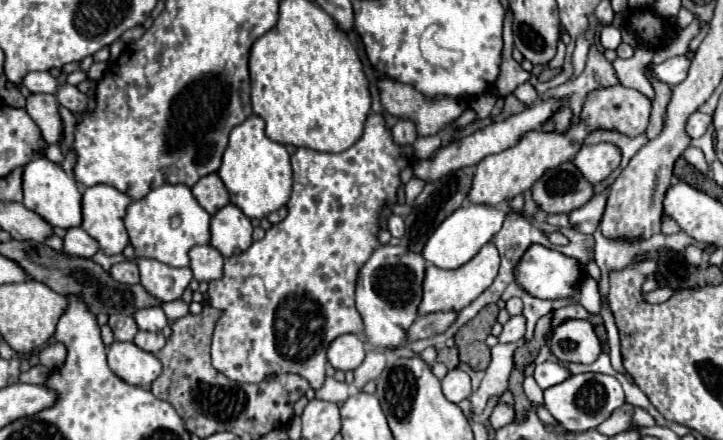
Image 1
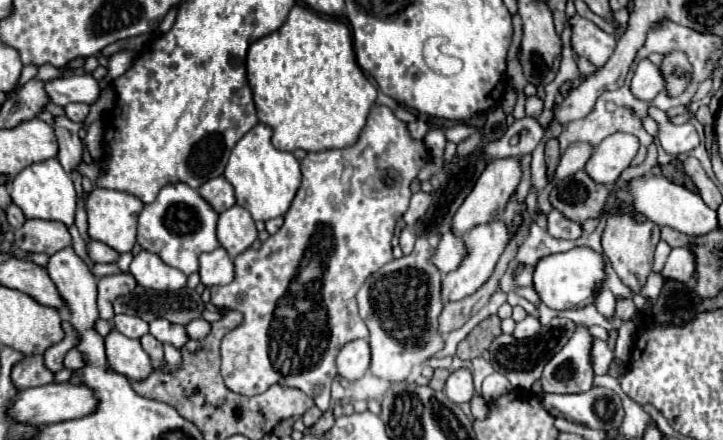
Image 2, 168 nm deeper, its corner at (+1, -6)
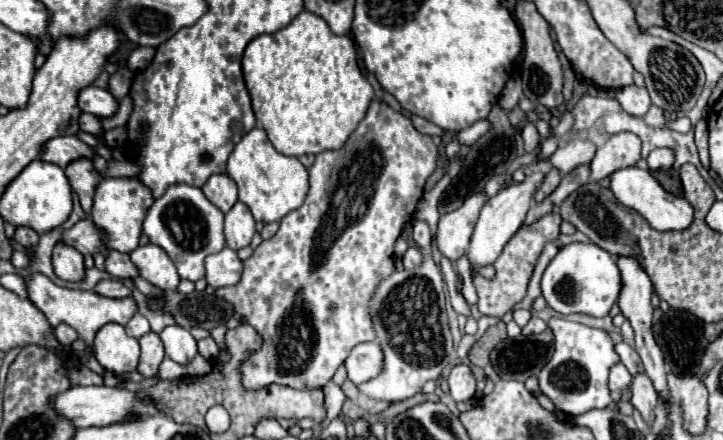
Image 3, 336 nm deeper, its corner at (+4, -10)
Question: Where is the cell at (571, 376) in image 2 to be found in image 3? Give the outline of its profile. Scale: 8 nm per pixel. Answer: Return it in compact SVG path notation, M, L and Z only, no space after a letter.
M550 318L548 326L554 332L554 354L538 374L540 390L554 402L556 410L570 416L578 416L594 408L608 408L612 404L608 372L612 364L620 362L610 334L566 318Z

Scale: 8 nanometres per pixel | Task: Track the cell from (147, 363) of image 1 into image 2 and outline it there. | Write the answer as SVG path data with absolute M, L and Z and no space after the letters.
M111 330L105 336L105 350L107 350L109 366L115 372L125 374L133 382L145 380L153 372L151 360L145 354L145 350L141 348L139 340L131 340L131 338Z

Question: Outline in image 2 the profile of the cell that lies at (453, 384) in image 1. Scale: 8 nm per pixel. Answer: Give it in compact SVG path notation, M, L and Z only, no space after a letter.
M459 368L459 370L451 372L451 376L447 378L447 384L445 384L445 394L455 404L469 402L473 398L473 378L471 378L471 372L467 368Z

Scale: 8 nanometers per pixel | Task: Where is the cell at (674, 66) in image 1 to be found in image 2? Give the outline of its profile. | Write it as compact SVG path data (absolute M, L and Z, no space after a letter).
M641 58L635 66L631 90L637 98L651 102L663 90L663 72L649 58Z

